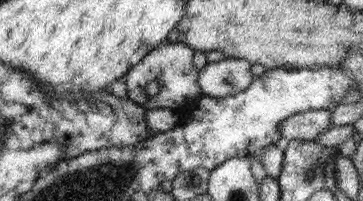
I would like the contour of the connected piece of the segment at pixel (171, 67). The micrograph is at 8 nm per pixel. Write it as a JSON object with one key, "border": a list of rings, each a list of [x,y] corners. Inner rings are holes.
{"border":[[[165,40],[155,46],[135,67],[125,75],[127,95],[131,101],[142,105],[146,110],[151,108],[169,108],[181,110],[182,107],[199,99],[202,95],[198,84],[198,70],[193,64],[195,50],[184,43]],[[152,81],[159,84],[155,95],[147,93],[147,85]]]}

